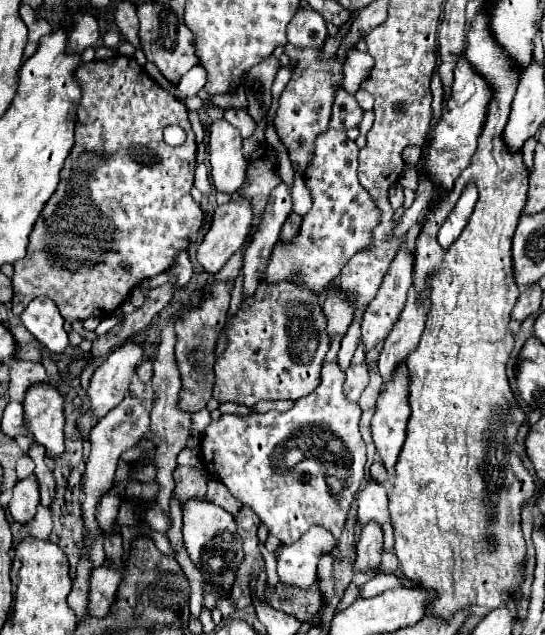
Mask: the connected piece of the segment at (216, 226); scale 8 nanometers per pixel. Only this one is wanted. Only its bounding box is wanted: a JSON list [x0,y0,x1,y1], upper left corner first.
[197,198,253,274]

